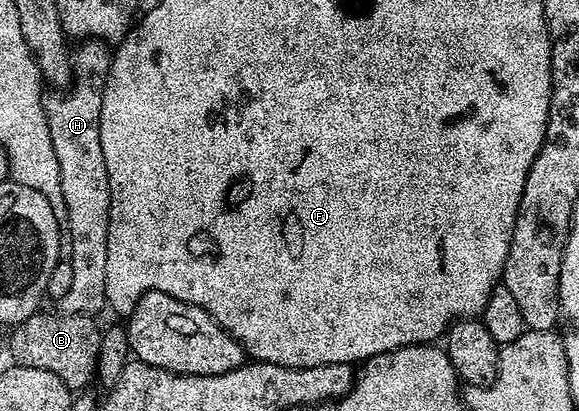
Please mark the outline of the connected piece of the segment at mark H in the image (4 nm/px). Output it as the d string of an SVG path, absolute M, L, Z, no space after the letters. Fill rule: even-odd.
M101 39L79 42L72 51L73 79L69 88L61 93L50 93L54 95L47 94L44 99L48 133L52 133L52 149L56 153L56 161L60 161L60 183L64 192L65 208L68 209L66 233L68 234L68 261L72 265L72 289L68 289L68 293L64 293L60 301L60 311L63 315L97 316L98 310L106 307L104 280L106 279L106 266L108 266L110 186L108 185L108 169L104 165L104 149L100 149L100 109L111 54L111 48Z

